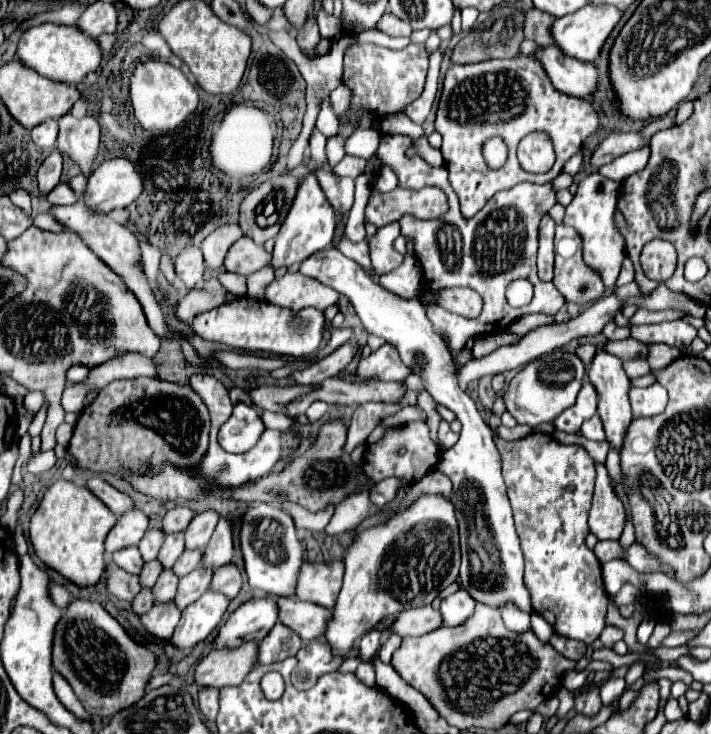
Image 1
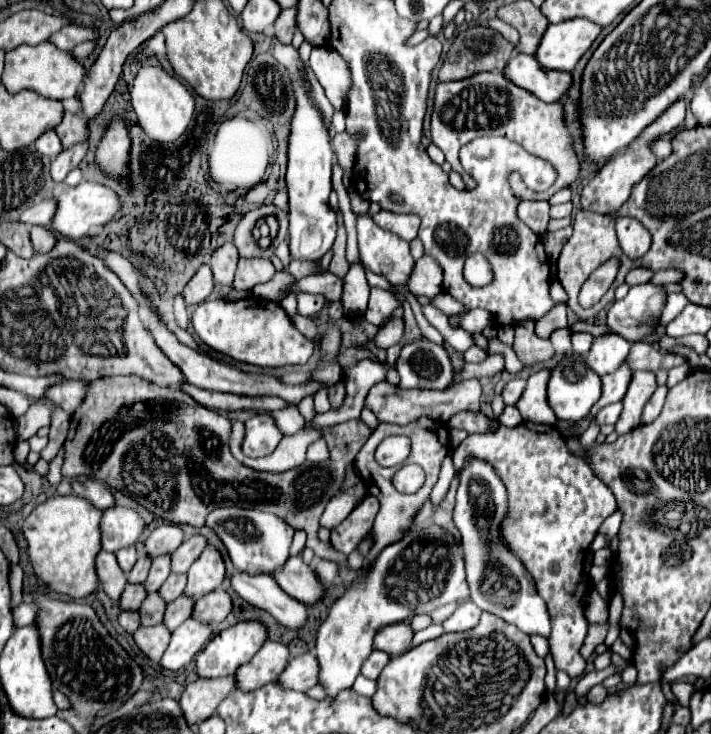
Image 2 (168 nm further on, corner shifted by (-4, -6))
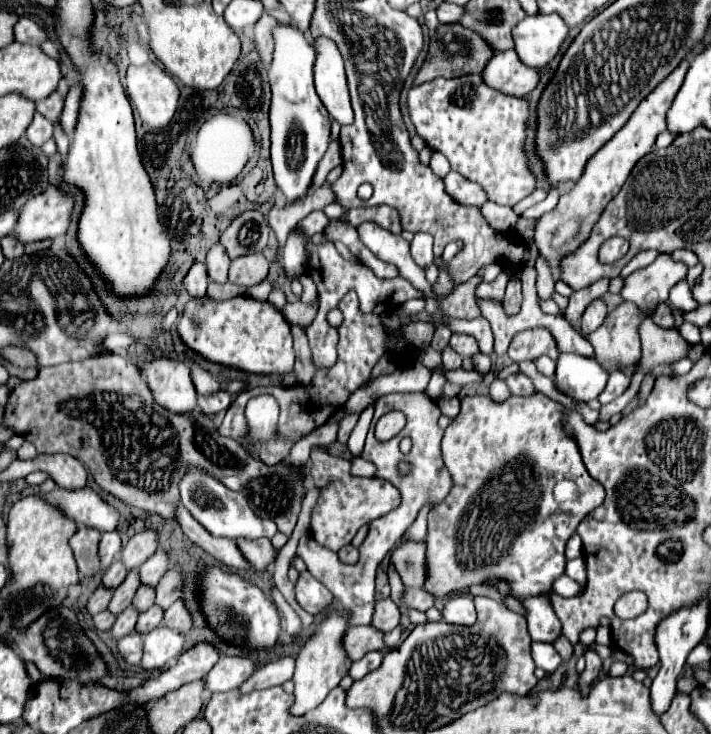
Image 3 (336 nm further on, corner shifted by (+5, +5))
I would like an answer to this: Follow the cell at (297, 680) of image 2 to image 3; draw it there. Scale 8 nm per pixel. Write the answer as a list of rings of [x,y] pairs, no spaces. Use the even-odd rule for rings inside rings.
[[[283,657],[273,663],[267,663],[265,667],[259,667],[241,687],[239,693],[251,693],[257,689],[269,689],[275,685],[283,685],[293,677],[295,669],[295,659],[293,657]]]

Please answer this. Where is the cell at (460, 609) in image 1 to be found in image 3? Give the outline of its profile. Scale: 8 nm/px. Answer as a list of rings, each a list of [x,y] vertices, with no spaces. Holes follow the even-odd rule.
[[[453,597],[445,603],[443,619],[451,625],[465,625],[471,627],[477,621],[473,599],[471,597]]]

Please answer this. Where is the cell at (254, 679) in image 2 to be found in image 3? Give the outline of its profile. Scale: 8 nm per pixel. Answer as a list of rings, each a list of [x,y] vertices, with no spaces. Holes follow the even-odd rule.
[[[221,657],[205,677],[205,689],[209,693],[233,691],[255,671],[249,657]]]

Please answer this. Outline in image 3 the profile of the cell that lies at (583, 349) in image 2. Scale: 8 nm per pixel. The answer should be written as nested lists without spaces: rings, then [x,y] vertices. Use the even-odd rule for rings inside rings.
[[[603,277],[601,281],[595,281],[593,285],[581,289],[581,291],[573,291],[573,295],[569,297],[569,307],[567,307],[567,311],[565,311],[567,321],[577,321],[577,319],[583,315],[585,307],[587,307],[593,299],[605,295],[605,293],[607,293],[607,287],[609,287],[609,281],[611,281],[609,277]]]

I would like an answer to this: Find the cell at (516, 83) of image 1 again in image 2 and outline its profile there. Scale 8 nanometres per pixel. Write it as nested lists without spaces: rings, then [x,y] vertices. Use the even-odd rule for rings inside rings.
[[[480,72],[466,80],[456,82],[438,82],[436,98],[434,98],[434,114],[432,114],[432,142],[444,152],[446,162],[456,170],[466,190],[476,188],[476,180],[464,172],[458,152],[462,144],[478,136],[504,136],[516,144],[520,144],[526,152],[550,160],[558,172],[558,180],[548,192],[532,192],[522,184],[522,177],[518,172],[508,174],[508,184],[512,192],[520,200],[548,200],[560,188],[570,186],[580,174],[580,158],[574,148],[574,138],[564,120],[564,106],[560,102],[542,102],[532,92],[512,84],[502,72]]]

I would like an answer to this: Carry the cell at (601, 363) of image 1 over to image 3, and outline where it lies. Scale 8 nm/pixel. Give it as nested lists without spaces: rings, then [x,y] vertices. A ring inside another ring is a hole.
[[[599,297],[599,299],[595,299],[595,301],[585,309],[585,313],[581,315],[583,331],[585,331],[585,333],[591,333],[593,329],[597,329],[597,327],[605,321],[605,317],[607,317],[607,305],[605,305],[605,301]]]

